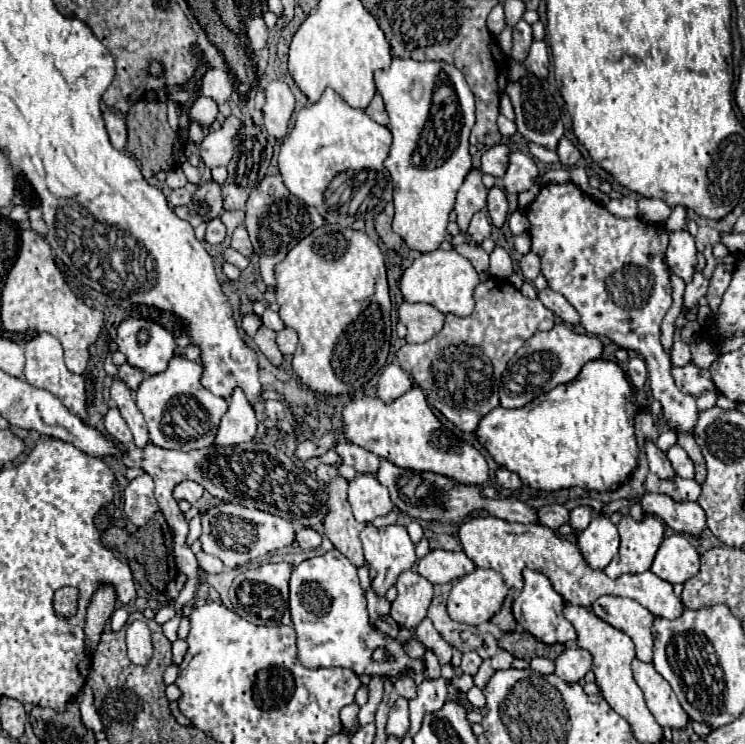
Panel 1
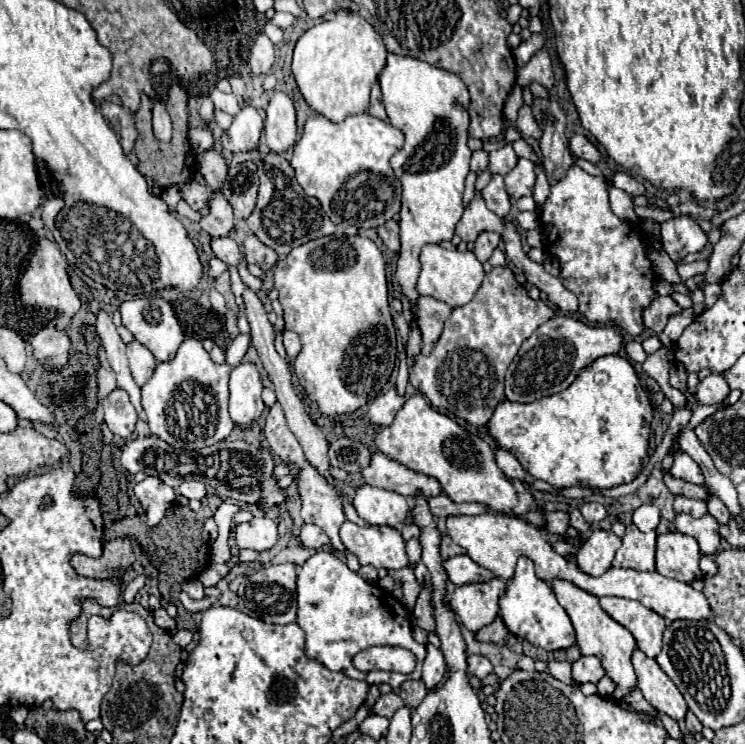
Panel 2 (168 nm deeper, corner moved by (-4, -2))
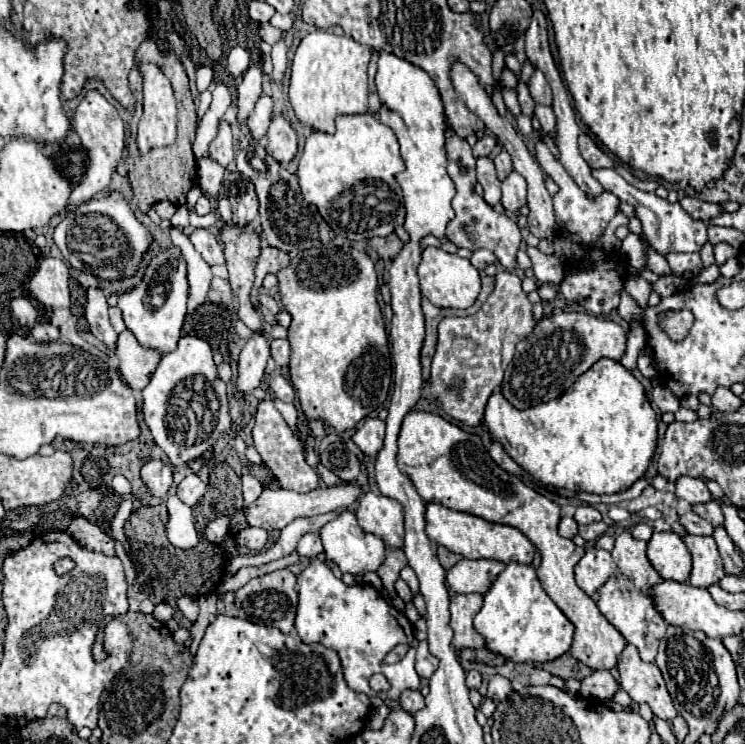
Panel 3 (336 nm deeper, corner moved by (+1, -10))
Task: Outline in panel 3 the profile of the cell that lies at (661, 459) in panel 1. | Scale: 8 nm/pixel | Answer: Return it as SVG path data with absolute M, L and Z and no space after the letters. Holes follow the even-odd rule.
M709 501L709 503L703 503L703 505L695 505L693 511L699 517L707 519L713 527L723 527L723 511L721 511L721 507L715 501Z

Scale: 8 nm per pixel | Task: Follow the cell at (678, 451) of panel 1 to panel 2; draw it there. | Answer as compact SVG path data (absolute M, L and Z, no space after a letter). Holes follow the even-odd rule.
M678 453L678 455L676 455L670 473L672 473L674 477L684 479L684 481L690 481L690 483L694 483L694 485L702 485L702 483L704 483L704 475L702 475L698 463L696 463L688 453Z

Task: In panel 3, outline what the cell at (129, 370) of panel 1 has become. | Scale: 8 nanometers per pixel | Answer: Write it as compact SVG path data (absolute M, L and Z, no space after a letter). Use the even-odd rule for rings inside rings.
M129 329L119 333L117 357L119 357L121 377L127 381L127 385L133 391L141 391L149 383L151 375L155 373L155 367L161 361L159 351L141 347Z

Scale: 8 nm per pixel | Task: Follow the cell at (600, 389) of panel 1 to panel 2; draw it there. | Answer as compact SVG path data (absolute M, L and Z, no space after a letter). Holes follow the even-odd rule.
M606 355L584 367L576 381L556 395L542 397L540 401L526 405L512 401L500 403L488 421L488 429L498 447L510 451L534 479L542 479L558 489L574 485L588 489L612 489L634 481L640 473L642 461L648 455L650 421L652 407L644 391L640 391L634 367L620 355Z

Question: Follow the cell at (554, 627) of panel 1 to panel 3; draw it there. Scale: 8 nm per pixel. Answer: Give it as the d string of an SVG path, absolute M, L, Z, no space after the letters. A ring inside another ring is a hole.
M507 563L507 567L491 581L491 587L483 595L483 607L473 619L473 627L479 635L483 635L485 647L491 653L503 655L505 659L511 659L513 663L545 663L545 661L557 659L559 655L571 649L571 641L575 633L573 623L563 615L563 611L551 601L551 597L541 587L541 581L535 569L521 563Z

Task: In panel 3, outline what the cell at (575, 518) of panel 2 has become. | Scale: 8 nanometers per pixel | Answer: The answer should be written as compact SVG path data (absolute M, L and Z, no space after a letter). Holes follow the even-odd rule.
M599 521L599 523L589 523L589 525L581 525L579 527L579 535L585 539L585 541L595 541L597 537L601 537L603 533L607 533L609 525L605 521Z

